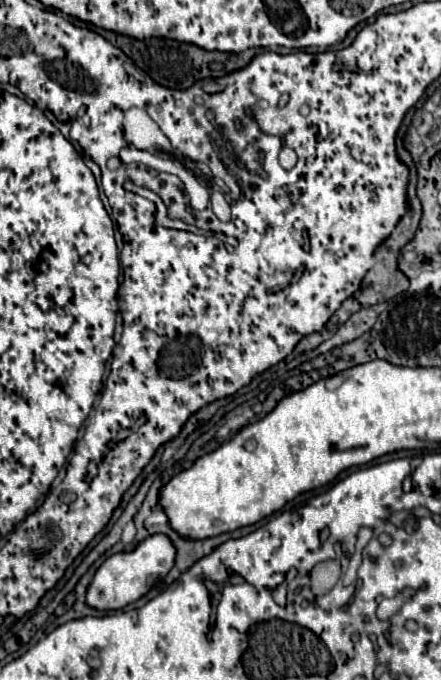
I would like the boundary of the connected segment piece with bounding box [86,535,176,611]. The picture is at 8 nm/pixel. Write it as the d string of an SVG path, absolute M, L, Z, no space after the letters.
M150 535L142 543L138 543L132 551L120 551L110 555L96 571L92 583L86 591L86 605L98 611L116 611L124 609L126 605L134 603L142 595L148 593L148 589L158 583L174 565L176 549L172 547L170 539L166 535Z

